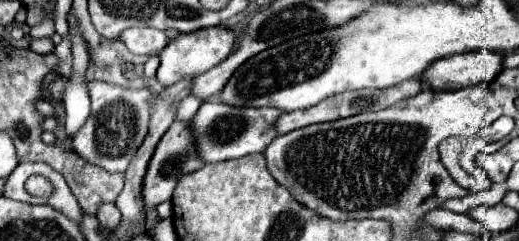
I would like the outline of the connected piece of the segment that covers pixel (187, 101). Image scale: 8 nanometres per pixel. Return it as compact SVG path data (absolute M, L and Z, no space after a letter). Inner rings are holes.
M193 96L183 98L183 100L177 102L177 106L175 106L175 120L179 120L179 122L191 120L191 116L195 116L195 112L199 110L199 104L201 104L201 102L197 102Z

